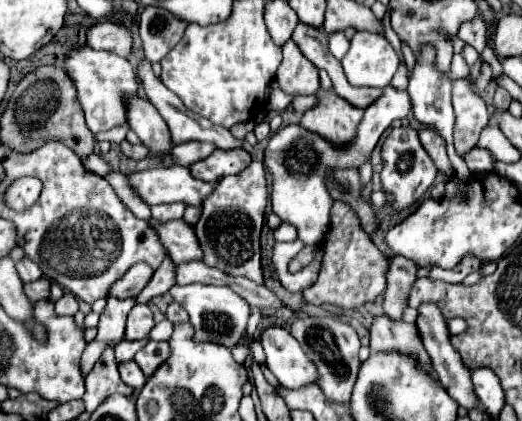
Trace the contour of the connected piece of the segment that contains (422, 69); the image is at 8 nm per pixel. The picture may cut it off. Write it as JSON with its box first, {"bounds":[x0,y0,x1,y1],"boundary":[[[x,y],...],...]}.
{"bounds":[410,44,472,182],"boundary":[[[424,44],[420,48],[420,54],[416,56],[416,64],[412,68],[410,74],[410,98],[412,98],[412,110],[416,120],[426,126],[426,128],[434,128],[444,138],[447,144],[447,154],[449,160],[455,170],[455,173],[466,176],[466,182],[469,180],[472,173],[468,169],[464,160],[456,154],[453,143],[453,129],[455,124],[454,110],[450,104],[450,96],[452,96],[452,82],[466,76],[468,74],[468,64],[464,62],[464,58],[460,54],[452,56],[452,64],[450,64],[450,72],[438,72],[438,68],[434,68],[434,48],[430,48],[430,44]]]}

